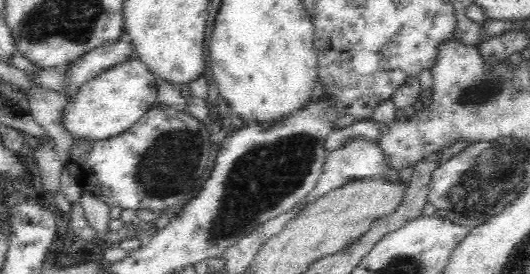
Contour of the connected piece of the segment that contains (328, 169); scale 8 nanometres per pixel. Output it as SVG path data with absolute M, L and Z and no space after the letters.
M363 139L350 141L343 147L339 147L337 150L328 153L323 163L322 174L318 178L315 188L307 194L305 201L307 201L307 204L309 204L309 202L312 203L323 193L331 192L343 186L343 184L353 181L353 179L371 177L385 177L394 181L398 178L398 171L389 166L389 157L387 157L387 153L385 153L377 143L363 141Z

